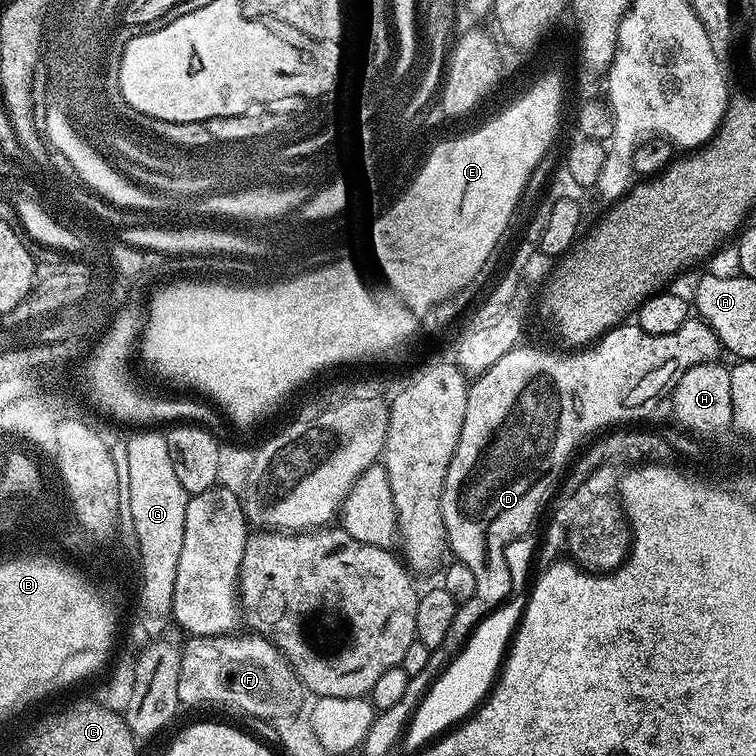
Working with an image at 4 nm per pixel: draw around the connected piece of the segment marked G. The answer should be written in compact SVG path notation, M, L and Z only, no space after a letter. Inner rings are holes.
M136 430L132 440L127 441L129 458L126 474L129 476L131 517L135 519L135 533L139 548L139 589L140 601L136 604L136 620L148 638L163 637L168 627L173 627L172 607L174 606L174 578L178 574L178 554L182 554L182 538L186 530L186 506L188 492L178 482L177 471L171 462L167 438L160 430Z

